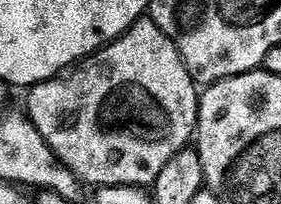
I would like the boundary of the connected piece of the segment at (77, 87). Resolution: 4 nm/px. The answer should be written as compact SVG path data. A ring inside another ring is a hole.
M148 16L139 19L131 29L123 32L113 42L106 42L101 49L89 57L81 59L76 66L70 66L68 70L63 70L54 78L40 82L38 86L28 87L27 94L29 94L28 118L42 134L43 140L53 150L58 162L67 167L82 183L90 182L93 188L105 186L152 187L153 182L159 176L159 172L163 172L167 160L171 160L171 156L175 156L179 151L186 149L195 138L199 87L189 74L189 69L183 64L176 41L166 31L160 30L152 18Z

